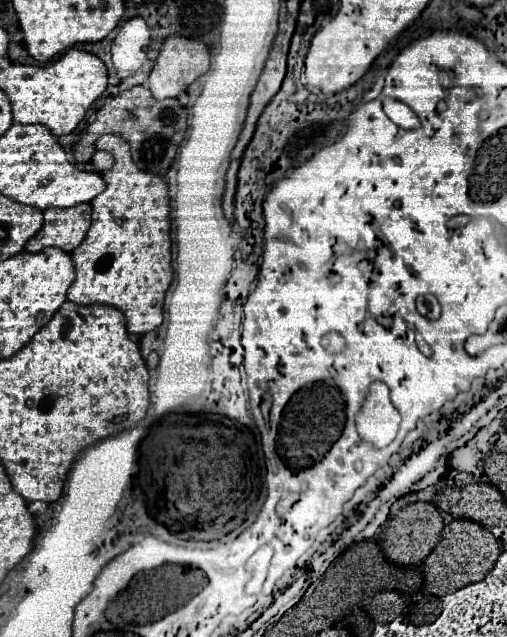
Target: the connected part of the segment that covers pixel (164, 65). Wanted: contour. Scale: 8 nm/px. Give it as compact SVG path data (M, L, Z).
M169 35L161 47L161 53L155 61L155 67L149 75L149 89L155 99L177 97L185 91L197 77L201 77L209 69L209 47L201 39L189 39L181 35Z

